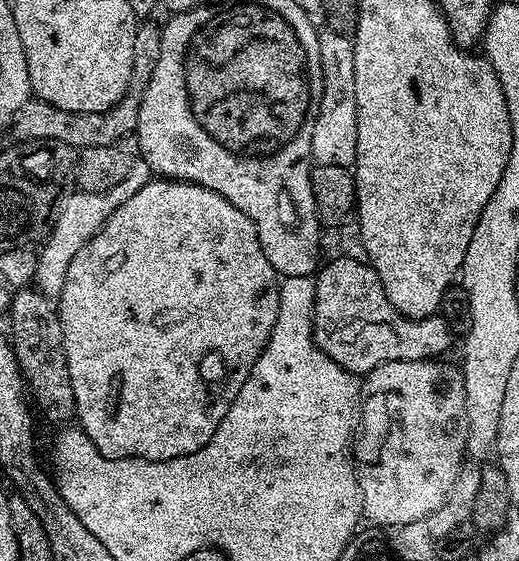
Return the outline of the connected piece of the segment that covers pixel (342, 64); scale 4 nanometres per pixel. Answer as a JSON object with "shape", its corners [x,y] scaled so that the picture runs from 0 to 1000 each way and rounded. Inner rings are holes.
{"shape":[[[634,50],[615,66],[615,107],[622,121],[622,171],[615,185],[615,200],[607,214],[607,228],[599,235],[599,271],[603,289],[615,296],[645,292],[678,298],[688,276],[688,187],[684,185],[684,107],[680,105],[678,66]]]}

